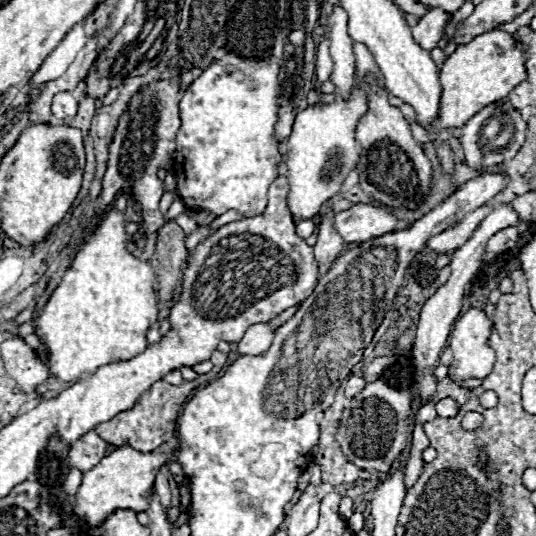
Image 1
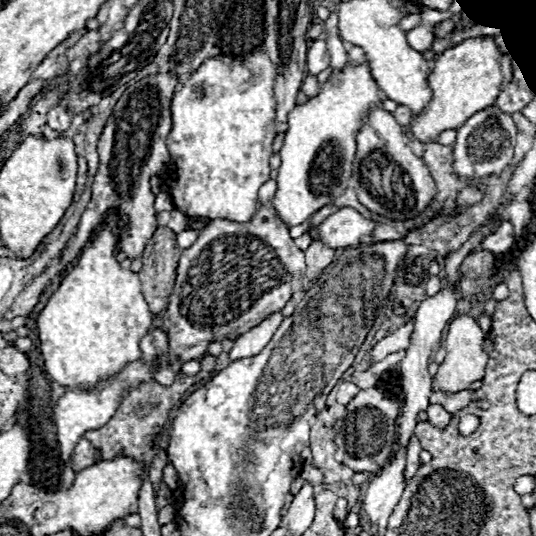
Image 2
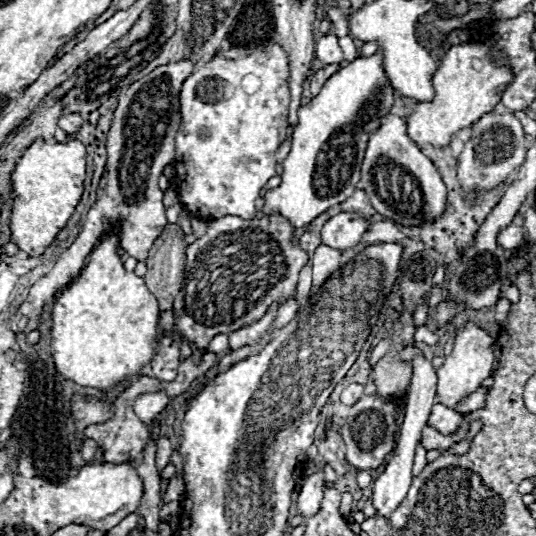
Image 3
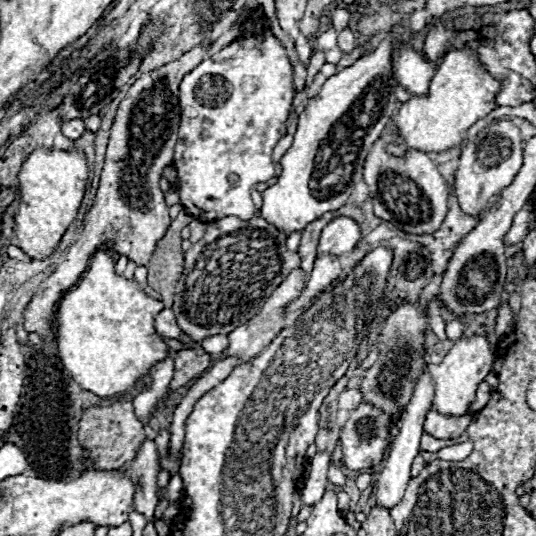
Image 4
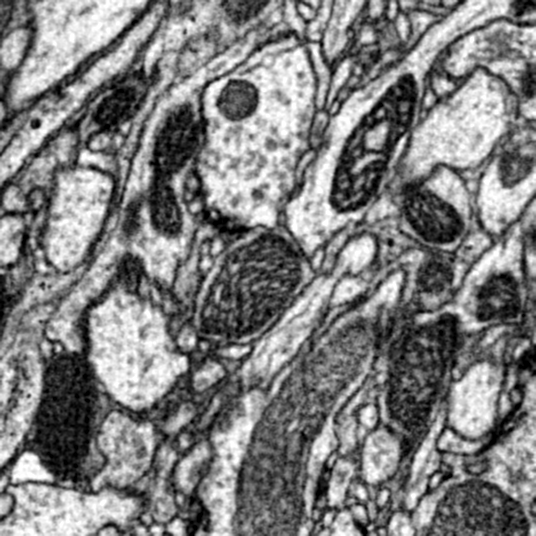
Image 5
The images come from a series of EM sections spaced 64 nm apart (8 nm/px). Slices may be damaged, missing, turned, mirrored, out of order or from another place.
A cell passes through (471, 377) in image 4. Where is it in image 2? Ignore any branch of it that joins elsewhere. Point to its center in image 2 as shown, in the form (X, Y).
(466, 360)

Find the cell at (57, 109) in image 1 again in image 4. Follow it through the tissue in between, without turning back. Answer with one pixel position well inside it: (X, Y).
(73, 130)

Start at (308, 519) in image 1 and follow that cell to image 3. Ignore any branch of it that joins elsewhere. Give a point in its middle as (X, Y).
(311, 495)

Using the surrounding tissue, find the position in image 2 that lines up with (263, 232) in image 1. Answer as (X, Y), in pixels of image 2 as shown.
(256, 235)

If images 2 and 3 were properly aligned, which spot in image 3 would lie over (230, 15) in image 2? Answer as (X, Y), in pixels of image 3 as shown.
(239, 12)

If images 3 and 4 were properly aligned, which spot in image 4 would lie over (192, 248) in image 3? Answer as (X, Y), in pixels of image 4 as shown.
(192, 248)

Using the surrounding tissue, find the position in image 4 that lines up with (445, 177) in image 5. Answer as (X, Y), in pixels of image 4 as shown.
(421, 164)

